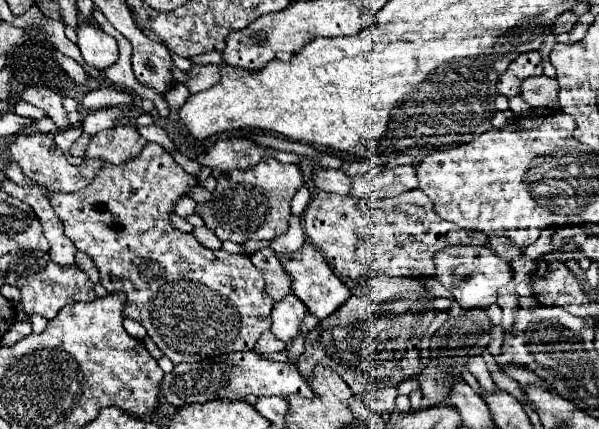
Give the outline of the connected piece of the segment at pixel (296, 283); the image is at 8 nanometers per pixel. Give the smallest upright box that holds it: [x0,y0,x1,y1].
[276,243,350,319]

